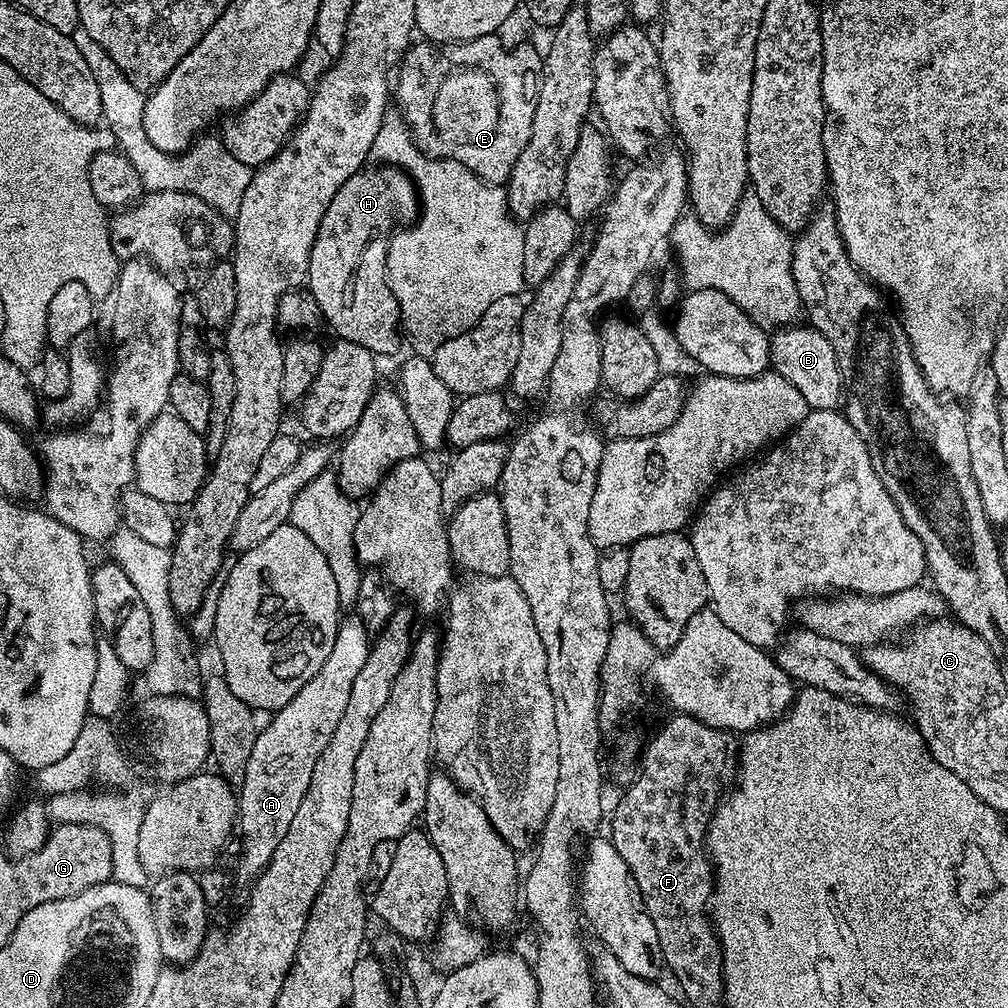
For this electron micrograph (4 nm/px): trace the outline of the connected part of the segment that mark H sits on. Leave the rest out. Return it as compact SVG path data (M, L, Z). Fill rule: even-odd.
M376 166L373 172L368 171L355 172L349 180L342 182L330 206L326 206L326 214L322 214L318 234L310 250L306 281L307 291L311 292L319 307L324 304L324 296L328 296L328 300L343 300L344 284L336 284L336 280L347 283L361 244L372 236L391 233L404 215L409 218L417 215L418 193L407 172L395 166Z

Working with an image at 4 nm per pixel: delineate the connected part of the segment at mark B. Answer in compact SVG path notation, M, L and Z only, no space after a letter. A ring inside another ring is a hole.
M785 326L775 329L770 336L770 361L774 372L790 382L805 398L809 409L841 407L846 395L844 379L838 366L838 354L834 354L834 346L811 326Z

